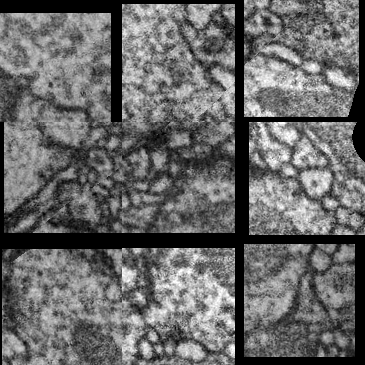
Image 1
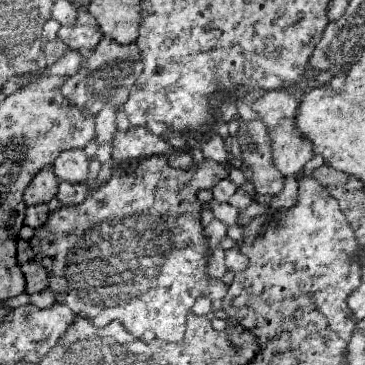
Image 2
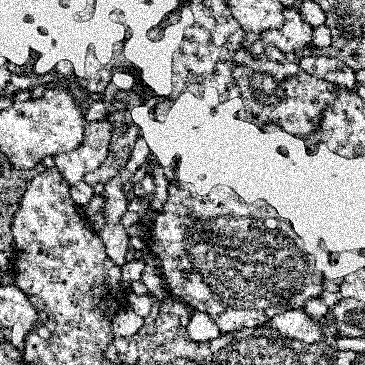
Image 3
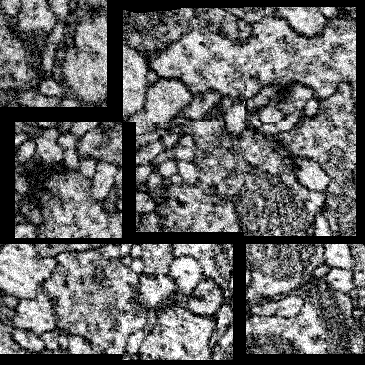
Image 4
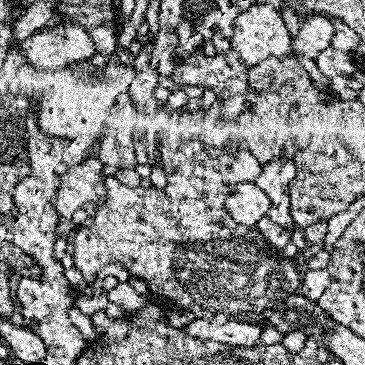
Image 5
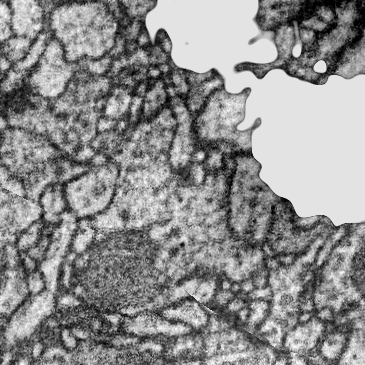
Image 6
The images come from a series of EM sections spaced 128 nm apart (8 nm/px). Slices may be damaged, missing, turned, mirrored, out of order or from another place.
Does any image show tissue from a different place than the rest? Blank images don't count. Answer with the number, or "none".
none

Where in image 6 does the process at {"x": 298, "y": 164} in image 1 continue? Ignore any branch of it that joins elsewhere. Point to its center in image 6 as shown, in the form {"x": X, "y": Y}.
{"x": 35, "y": 161}

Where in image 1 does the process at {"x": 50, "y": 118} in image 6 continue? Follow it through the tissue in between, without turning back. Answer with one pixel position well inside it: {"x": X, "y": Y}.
{"x": 210, "y": 47}

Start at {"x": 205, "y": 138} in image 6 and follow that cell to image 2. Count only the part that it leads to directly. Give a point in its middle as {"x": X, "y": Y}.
{"x": 354, "y": 137}

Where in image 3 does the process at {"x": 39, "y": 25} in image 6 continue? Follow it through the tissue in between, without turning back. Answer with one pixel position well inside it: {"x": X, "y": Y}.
{"x": 293, "y": 34}

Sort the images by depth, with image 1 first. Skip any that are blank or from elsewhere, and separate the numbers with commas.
1, 2, 3, 4, 5, 6

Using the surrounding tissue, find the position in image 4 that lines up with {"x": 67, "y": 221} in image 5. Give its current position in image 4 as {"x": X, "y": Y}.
{"x": 202, "y": 101}

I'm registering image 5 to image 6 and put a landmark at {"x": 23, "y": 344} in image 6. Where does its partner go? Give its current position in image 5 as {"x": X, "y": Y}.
{"x": 334, "y": 350}

